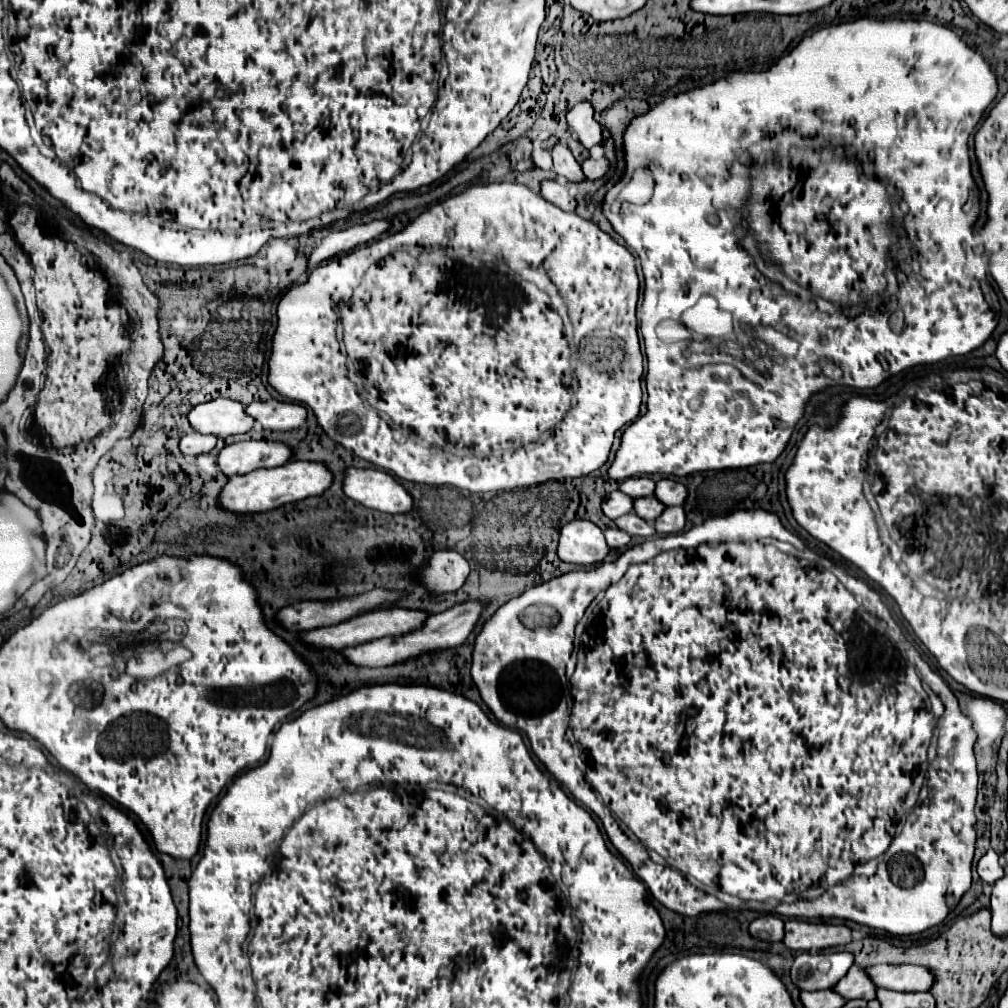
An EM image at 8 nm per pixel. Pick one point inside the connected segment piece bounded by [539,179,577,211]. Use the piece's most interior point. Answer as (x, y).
(553, 191)

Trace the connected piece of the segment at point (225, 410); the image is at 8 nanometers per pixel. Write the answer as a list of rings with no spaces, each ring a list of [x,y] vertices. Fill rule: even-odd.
[[[223,397],[195,405],[187,419],[195,431],[211,433],[217,437],[247,433],[255,423],[253,417],[245,413],[245,405]]]

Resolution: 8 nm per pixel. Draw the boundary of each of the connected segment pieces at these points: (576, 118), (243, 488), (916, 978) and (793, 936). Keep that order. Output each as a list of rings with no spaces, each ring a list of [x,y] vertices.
[[[581,101],[575,105],[567,115],[567,125],[571,131],[577,133],[579,141],[591,149],[593,145],[601,143],[601,125],[593,119],[593,107],[589,101]]]
[[[289,461],[279,467],[271,469],[257,469],[251,475],[231,477],[227,485],[219,493],[219,507],[223,511],[235,515],[253,515],[277,509],[285,503],[301,501],[309,495],[321,495],[333,481],[333,475],[323,463],[309,463],[309,461]]]
[[[875,965],[867,967],[865,973],[877,987],[895,991],[929,991],[933,975],[919,965]]]
[[[799,919],[785,921],[783,943],[791,951],[821,951],[851,941],[851,929],[847,925],[829,923],[807,923]]]

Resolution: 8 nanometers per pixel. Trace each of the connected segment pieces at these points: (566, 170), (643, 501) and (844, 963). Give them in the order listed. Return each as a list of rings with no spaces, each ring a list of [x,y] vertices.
[[[557,143],[551,149],[551,157],[553,157],[553,171],[561,177],[565,177],[567,181],[583,181],[583,171],[581,165],[575,161],[571,149],[565,143]]]
[[[655,495],[635,499],[635,503],[633,503],[633,511],[637,515],[641,515],[641,519],[649,519],[649,523],[653,523],[663,513],[663,509],[665,509],[665,505]]]
[[[801,953],[791,965],[791,981],[801,991],[831,989],[851,965],[851,953]]]

